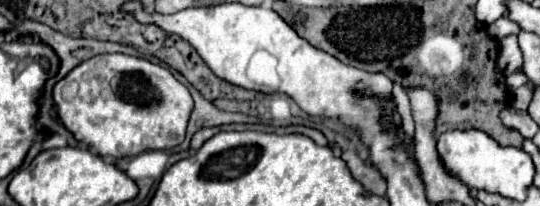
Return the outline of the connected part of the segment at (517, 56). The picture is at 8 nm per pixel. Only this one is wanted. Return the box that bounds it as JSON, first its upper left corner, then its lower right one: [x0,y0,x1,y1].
[498,36,524,76]

